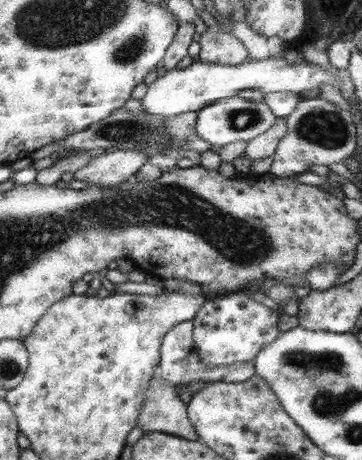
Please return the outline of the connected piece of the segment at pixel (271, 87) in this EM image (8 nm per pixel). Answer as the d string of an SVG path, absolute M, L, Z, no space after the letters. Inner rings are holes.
M276 56L266 60L244 59L237 65L193 62L182 69L167 70L164 75L147 86L147 91L141 99L146 113L160 117L171 117L185 112L196 112L212 101L233 97L241 90L259 90L261 93L291 92L302 93L316 88L319 84L330 84L338 88L338 82L322 68L302 61L286 63Z

